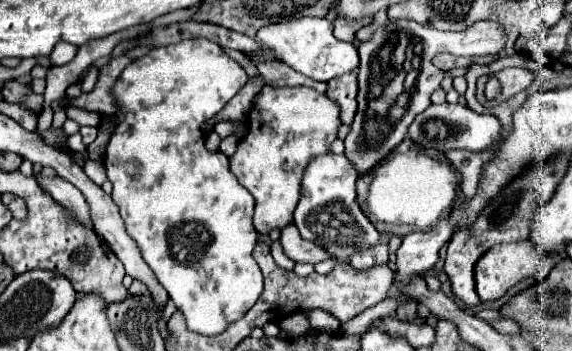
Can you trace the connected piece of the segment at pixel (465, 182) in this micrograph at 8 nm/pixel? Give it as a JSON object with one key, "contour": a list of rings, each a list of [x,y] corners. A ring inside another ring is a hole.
{"contour":[[[493,147],[485,149],[485,151],[477,151],[477,153],[463,151],[463,149],[445,153],[447,161],[461,175],[461,191],[465,197],[473,197],[477,193],[477,183],[483,173],[483,165],[493,161],[493,153],[495,153]]]}

